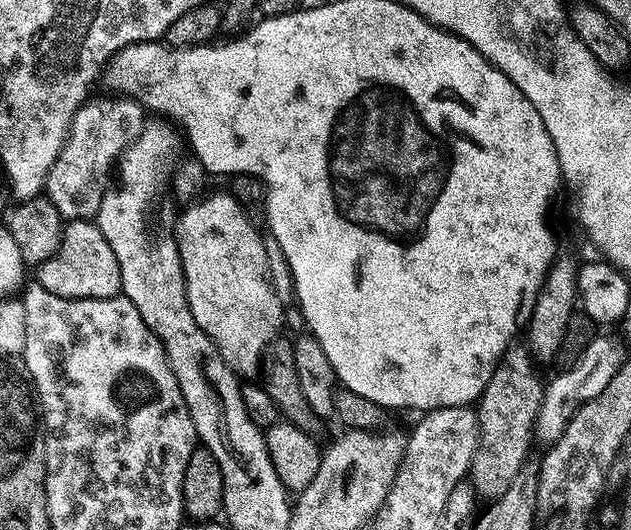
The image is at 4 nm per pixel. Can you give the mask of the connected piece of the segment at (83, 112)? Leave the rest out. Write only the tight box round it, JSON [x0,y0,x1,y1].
[44,95,148,221]

